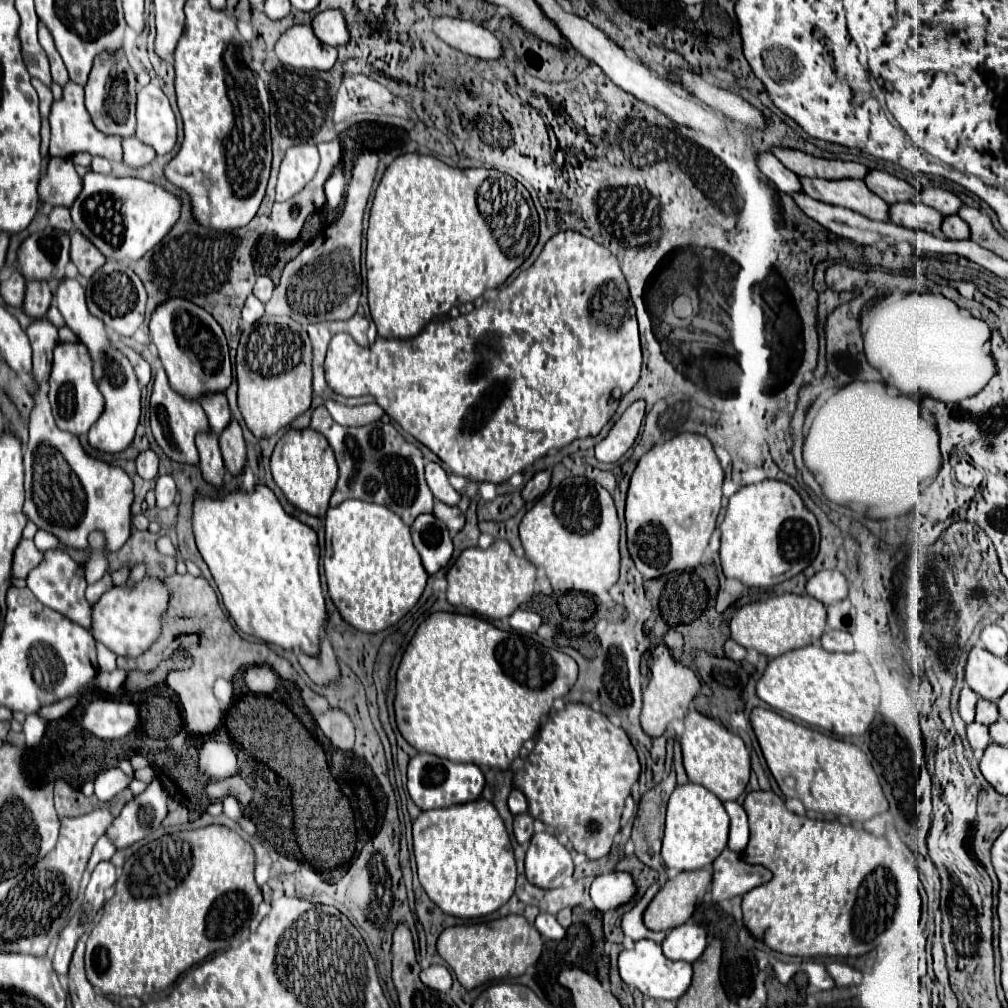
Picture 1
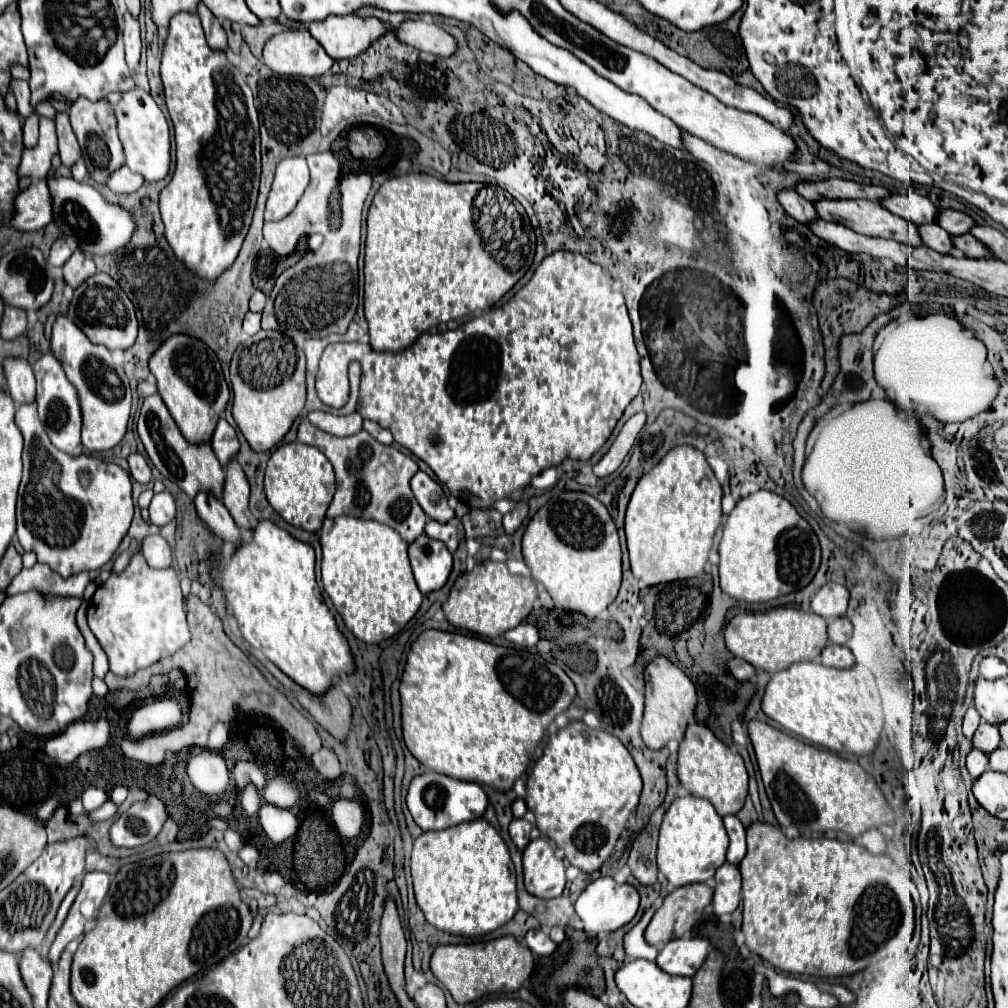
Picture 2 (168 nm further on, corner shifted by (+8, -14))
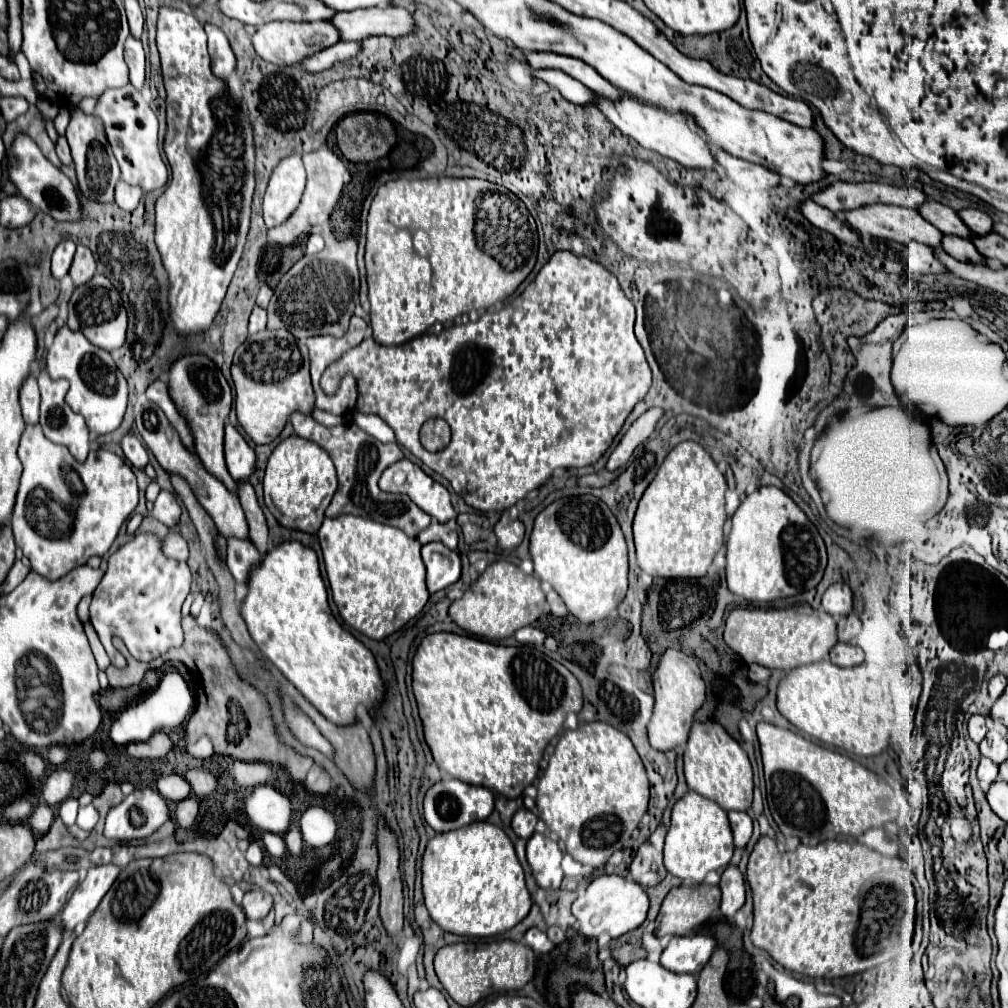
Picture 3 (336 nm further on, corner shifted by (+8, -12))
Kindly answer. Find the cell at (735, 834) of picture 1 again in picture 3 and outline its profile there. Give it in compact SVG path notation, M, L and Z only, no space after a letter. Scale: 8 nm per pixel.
M730 811L730 825L732 825L732 833L734 833L734 845L736 847L744 847L750 841L752 835L752 819L748 813L742 811Z

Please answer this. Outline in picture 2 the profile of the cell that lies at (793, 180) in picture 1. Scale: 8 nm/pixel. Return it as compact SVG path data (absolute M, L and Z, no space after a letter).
M782 189L782 191L778 191L778 201L784 207L784 211L790 217L794 217L796 221L800 221L800 223L810 223L810 221L818 219L818 213L814 211L812 203L802 199L794 189Z

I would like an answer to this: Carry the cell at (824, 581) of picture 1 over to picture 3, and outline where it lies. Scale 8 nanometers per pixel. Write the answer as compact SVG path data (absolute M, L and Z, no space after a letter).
M834 583L822 597L822 609L832 617L846 617L852 611L852 591L846 583Z

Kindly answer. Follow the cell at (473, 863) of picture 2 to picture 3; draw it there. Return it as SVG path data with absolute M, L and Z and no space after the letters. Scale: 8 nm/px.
M488 821L472 823L460 827L458 831L440 833L428 841L422 861L422 889L430 917L444 931L466 937L492 937L504 933L518 925L532 907L532 897L526 887L524 871L518 863L512 841L500 827Z

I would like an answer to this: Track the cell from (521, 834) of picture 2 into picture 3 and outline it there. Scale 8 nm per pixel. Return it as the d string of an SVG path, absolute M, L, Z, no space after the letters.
M522 807L522 809L518 809L518 811L514 813L512 829L514 829L514 833L516 833L518 837L528 839L528 837L534 833L536 823L538 823L538 817L536 817L532 811L528 811L526 807Z

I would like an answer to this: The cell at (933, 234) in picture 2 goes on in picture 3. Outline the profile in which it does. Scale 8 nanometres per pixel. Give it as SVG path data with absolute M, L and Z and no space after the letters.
M944 235L942 249L948 255L952 255L954 259L958 259L958 261L986 263L986 259L982 257L982 253L978 253L978 249L974 247L974 243L970 239L962 239L962 237L954 237L954 235Z

